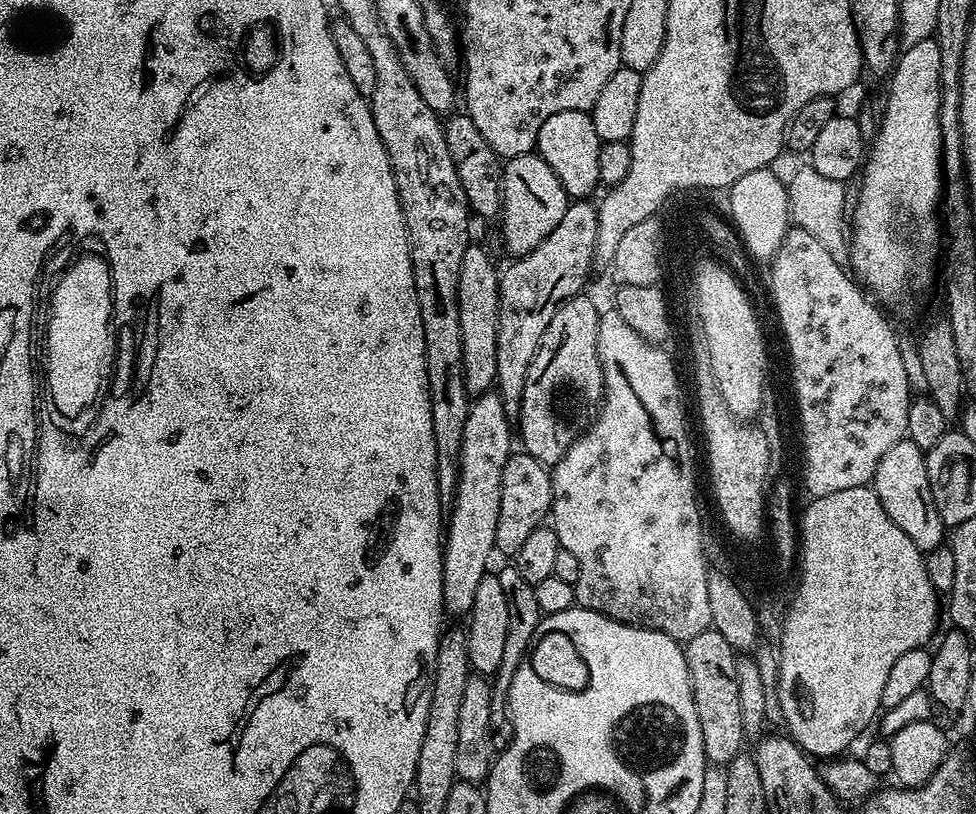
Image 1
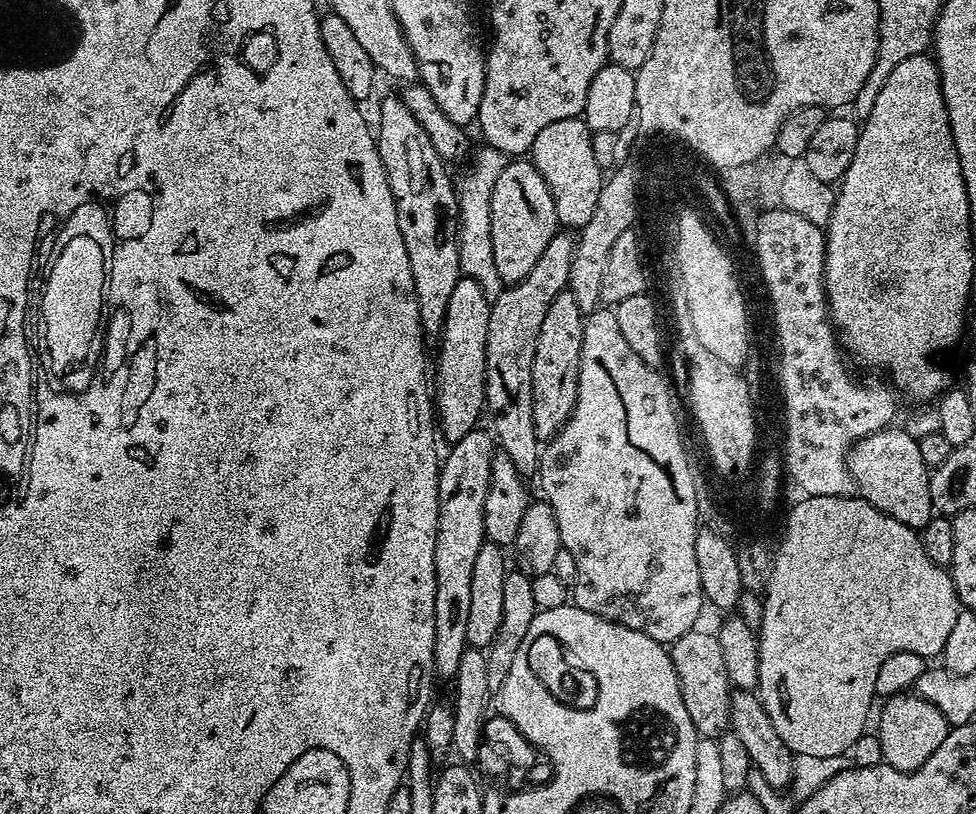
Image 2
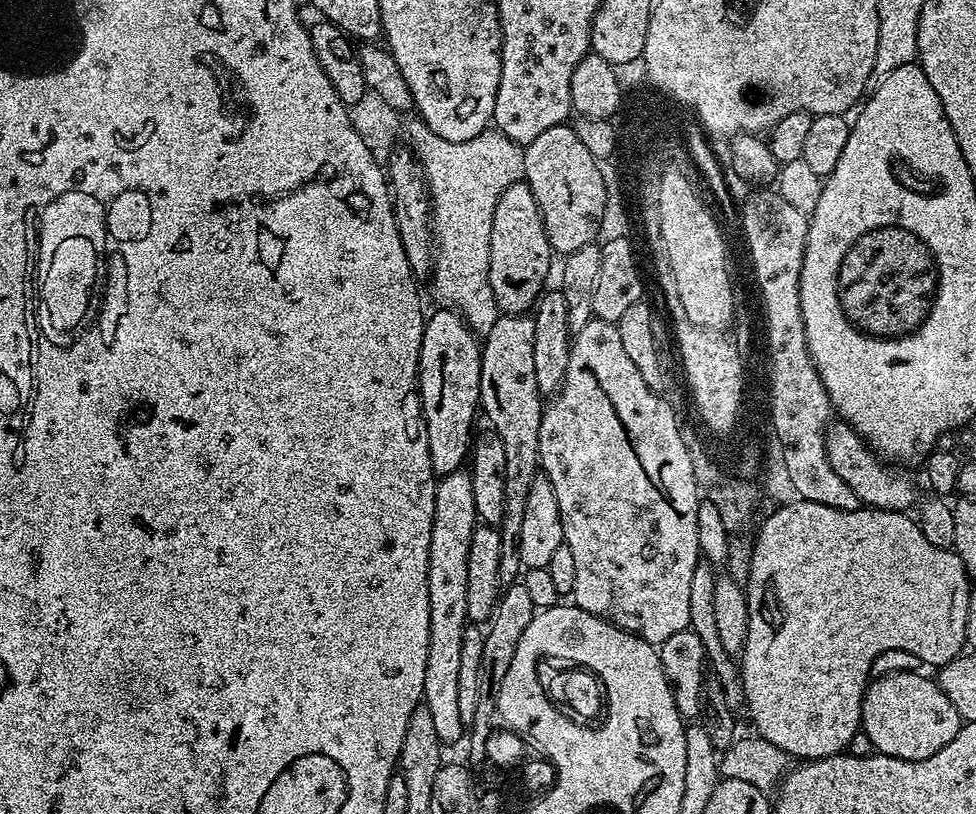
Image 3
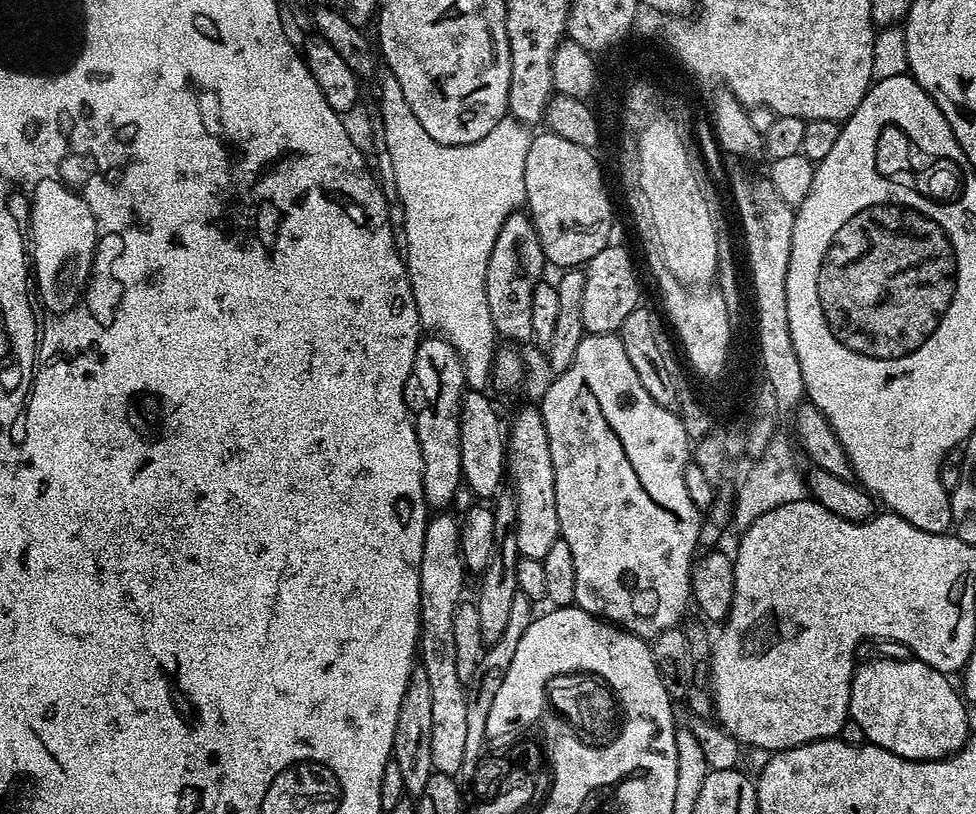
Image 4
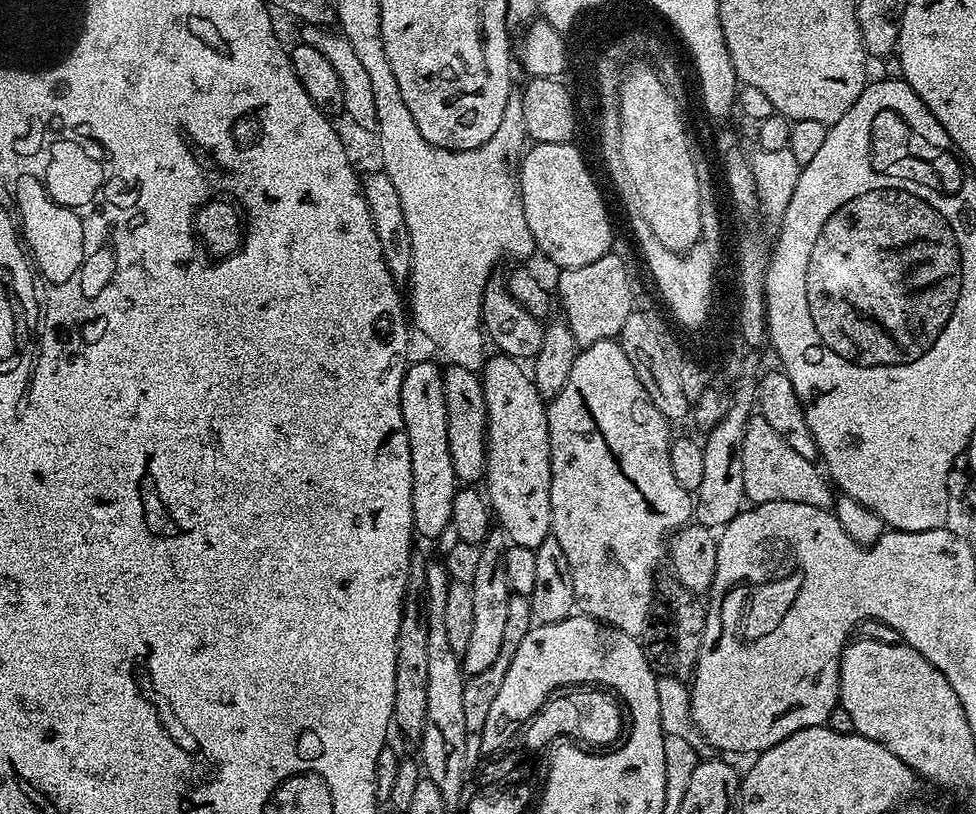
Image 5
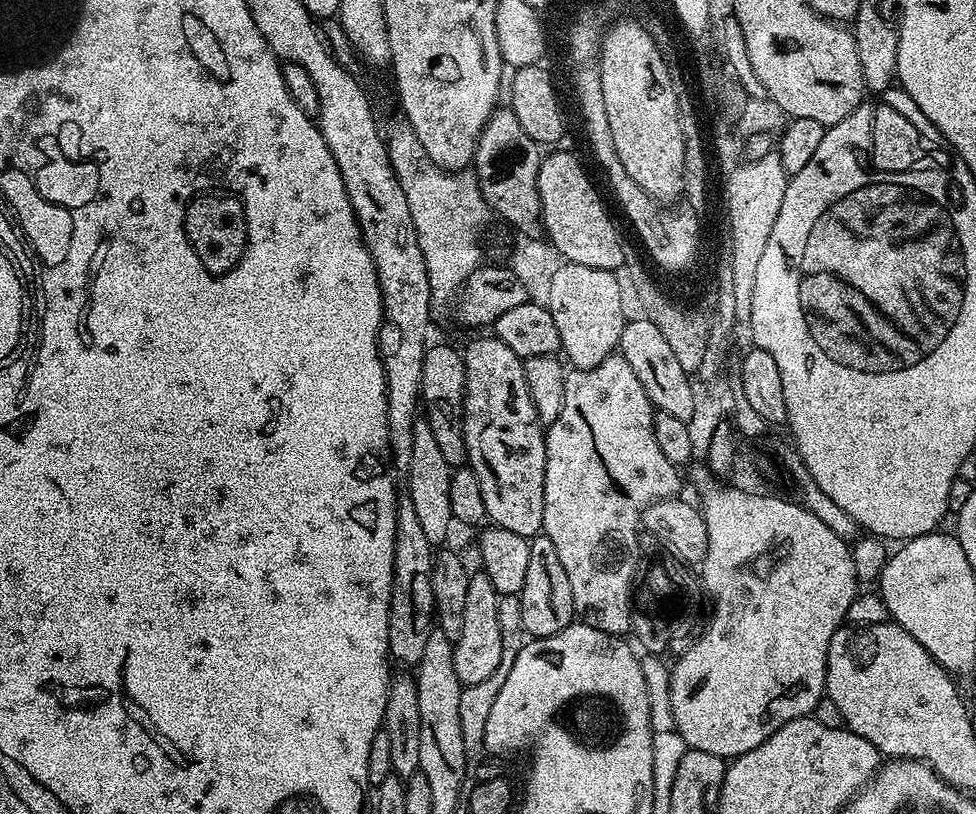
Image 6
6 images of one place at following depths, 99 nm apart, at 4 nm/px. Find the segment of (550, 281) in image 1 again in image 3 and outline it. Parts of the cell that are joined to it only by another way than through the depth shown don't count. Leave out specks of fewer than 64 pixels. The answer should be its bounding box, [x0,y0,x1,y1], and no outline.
[479,314,544,586]

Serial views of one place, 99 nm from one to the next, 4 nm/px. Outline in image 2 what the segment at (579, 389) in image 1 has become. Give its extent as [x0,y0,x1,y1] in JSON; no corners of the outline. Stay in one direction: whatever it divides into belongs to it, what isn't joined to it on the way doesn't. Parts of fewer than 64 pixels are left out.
[532,291,585,442]

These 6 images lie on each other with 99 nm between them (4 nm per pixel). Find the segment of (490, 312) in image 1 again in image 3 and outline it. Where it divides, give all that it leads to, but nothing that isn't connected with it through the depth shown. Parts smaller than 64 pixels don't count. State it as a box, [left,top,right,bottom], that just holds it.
[418,306,481,477]

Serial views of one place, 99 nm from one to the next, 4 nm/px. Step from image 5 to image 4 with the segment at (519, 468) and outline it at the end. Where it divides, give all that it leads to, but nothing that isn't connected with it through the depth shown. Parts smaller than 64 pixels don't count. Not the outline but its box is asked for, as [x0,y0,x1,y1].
[506,407,561,560]

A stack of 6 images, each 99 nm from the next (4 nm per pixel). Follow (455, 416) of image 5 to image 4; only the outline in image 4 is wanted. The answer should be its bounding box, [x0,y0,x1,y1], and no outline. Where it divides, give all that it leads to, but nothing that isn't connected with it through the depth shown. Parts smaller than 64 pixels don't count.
[460,391,508,501]

